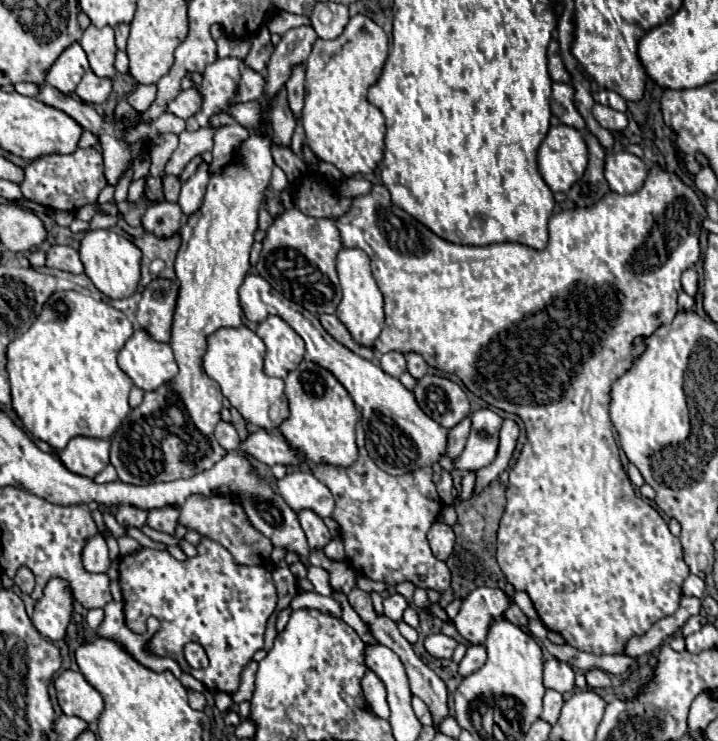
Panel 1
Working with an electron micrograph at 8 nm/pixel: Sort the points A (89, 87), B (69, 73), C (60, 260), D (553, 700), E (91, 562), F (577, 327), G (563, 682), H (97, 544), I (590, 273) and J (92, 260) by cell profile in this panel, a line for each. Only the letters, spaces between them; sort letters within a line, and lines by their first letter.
A
B
C
D
E H
F I
G
J

